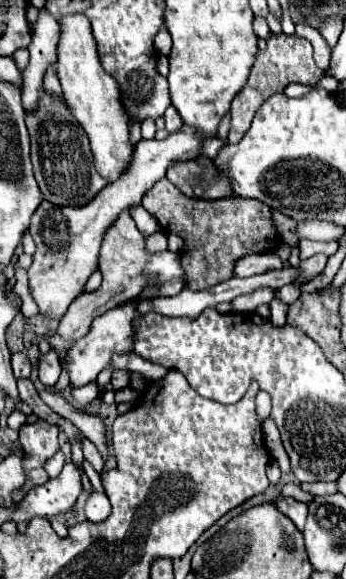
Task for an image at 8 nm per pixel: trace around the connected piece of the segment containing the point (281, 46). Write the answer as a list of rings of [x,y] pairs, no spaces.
[[[285,32],[281,34],[271,34],[267,38],[267,48],[259,50],[255,64],[251,68],[249,80],[243,86],[243,90],[239,92],[239,96],[233,100],[231,104],[231,130],[229,130],[229,144],[235,144],[243,138],[243,134],[249,130],[251,120],[255,116],[255,112],[259,110],[259,106],[273,94],[283,92],[287,84],[295,82],[295,84],[307,84],[307,86],[317,86],[319,80],[325,76],[325,72],[315,64],[313,60],[313,48],[311,42],[307,42],[305,38],[299,36],[289,36]]]

